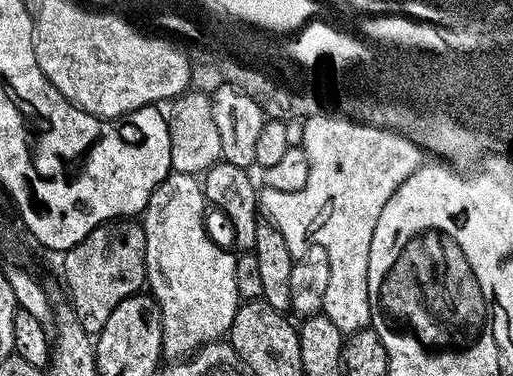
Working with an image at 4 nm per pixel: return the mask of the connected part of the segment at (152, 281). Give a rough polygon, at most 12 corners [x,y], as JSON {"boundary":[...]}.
{"boundary":[[172,171],[141,217],[163,352],[226,338],[236,254],[207,234],[202,184]]}

